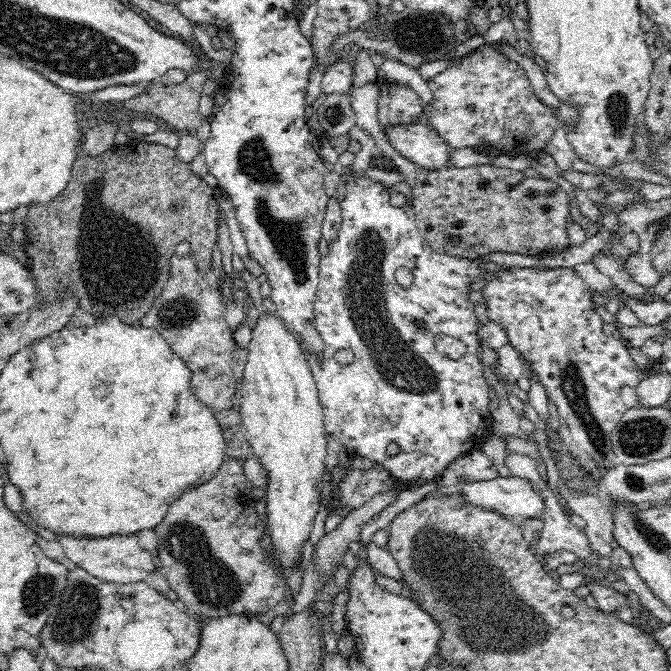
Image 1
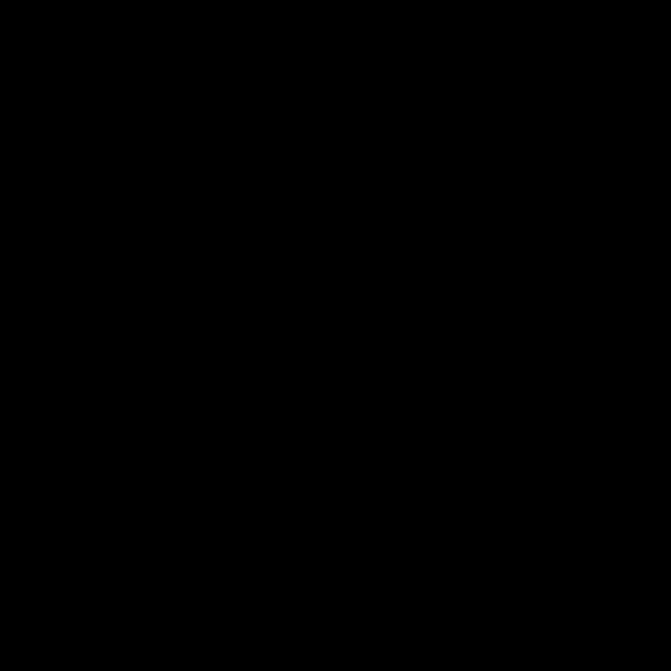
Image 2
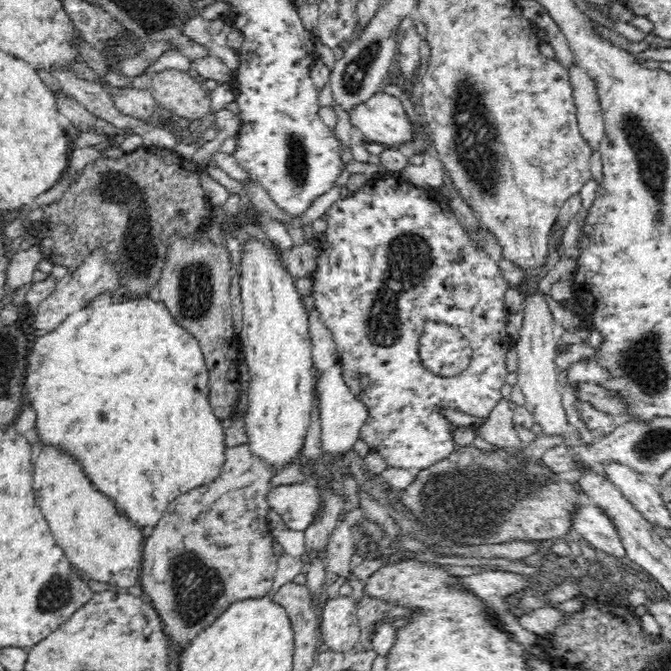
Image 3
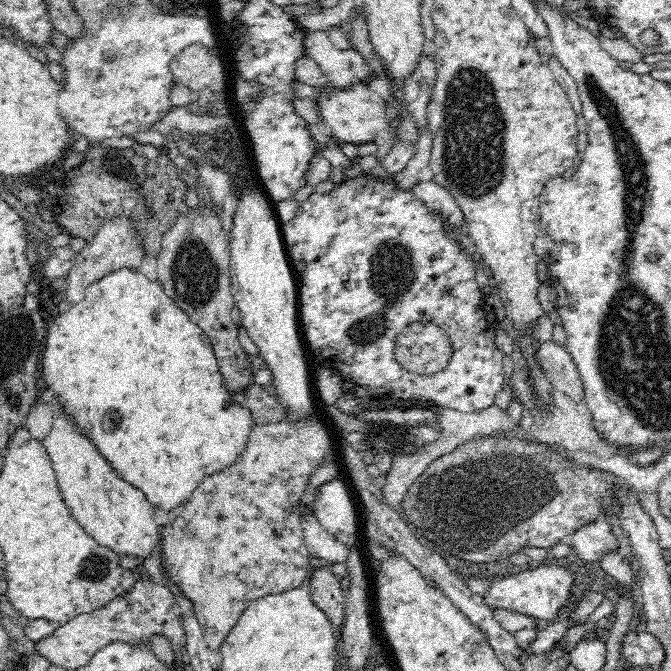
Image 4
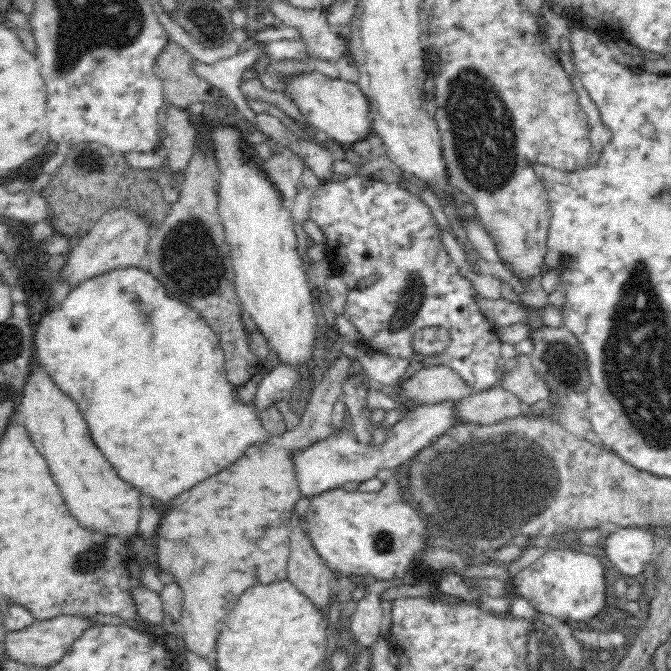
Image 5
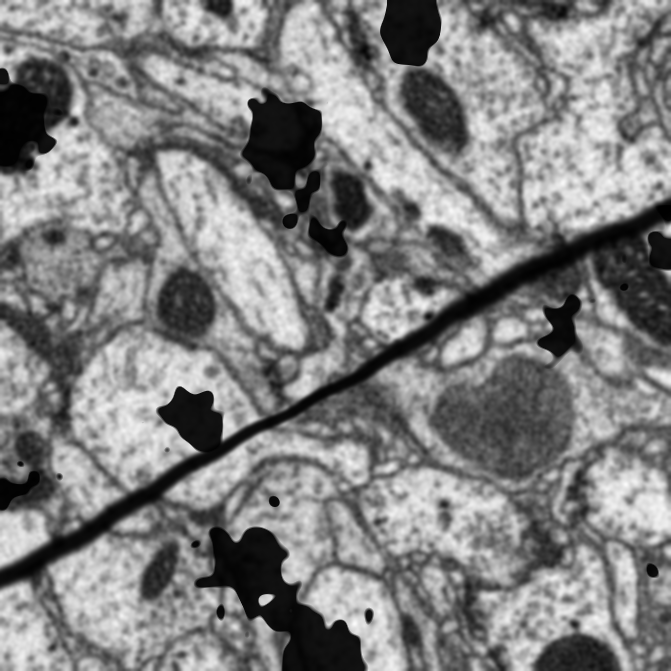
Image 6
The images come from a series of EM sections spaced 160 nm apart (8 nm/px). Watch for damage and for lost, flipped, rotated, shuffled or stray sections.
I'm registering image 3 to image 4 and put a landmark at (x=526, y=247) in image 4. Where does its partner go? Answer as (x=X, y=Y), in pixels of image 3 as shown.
(x=548, y=262)

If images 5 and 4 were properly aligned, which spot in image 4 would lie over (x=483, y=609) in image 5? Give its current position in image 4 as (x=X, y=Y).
(x=470, y=616)

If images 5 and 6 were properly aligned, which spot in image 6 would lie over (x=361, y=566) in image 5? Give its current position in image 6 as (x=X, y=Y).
(x=413, y=541)

